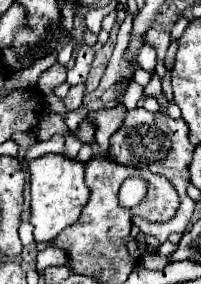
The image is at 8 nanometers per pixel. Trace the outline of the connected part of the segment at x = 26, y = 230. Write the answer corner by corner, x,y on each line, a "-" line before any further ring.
24,212
22,214
22,224
20,224
20,240
22,240
24,246
34,242
34,238
32,238
32,226
28,224
28,220
30,220
30,212

